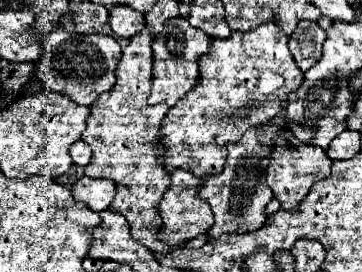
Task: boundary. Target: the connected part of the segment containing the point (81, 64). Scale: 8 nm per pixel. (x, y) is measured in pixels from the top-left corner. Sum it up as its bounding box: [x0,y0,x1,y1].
[35,28,121,106]

